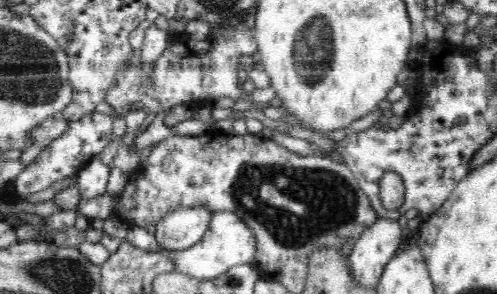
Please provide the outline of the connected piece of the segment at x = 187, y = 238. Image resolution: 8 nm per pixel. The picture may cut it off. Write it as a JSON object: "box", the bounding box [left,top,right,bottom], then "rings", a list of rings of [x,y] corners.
{"box":[155,206,212,250],"rings":[[[206,206],[174,209],[155,223],[156,242],[166,250],[188,249],[204,237],[212,214]]]}

